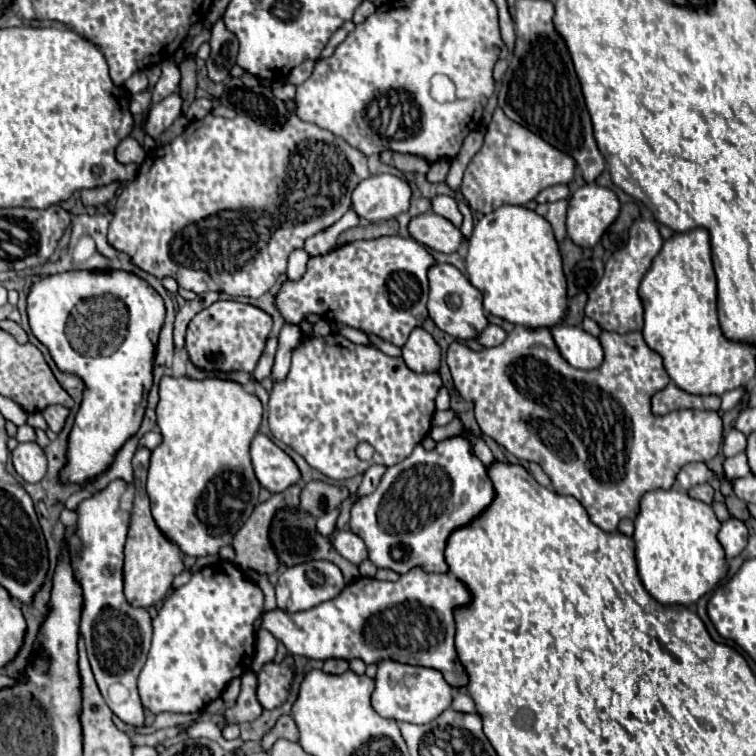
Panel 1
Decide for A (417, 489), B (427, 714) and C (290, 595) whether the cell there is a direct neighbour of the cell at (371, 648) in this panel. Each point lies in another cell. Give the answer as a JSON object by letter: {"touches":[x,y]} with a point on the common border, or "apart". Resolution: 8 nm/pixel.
{"A":{"touches":[426,569]},"B":{"touches":[421,666]},"C":{"touches":[312,606]}}

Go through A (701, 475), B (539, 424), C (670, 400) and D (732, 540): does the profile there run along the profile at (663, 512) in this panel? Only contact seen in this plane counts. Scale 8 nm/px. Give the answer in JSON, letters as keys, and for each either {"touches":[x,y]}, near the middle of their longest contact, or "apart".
{"A":{"touches":[679,489]},"B":{"touches":[645,493]},"C":"apart","D":{"touches":[720,544]}}

